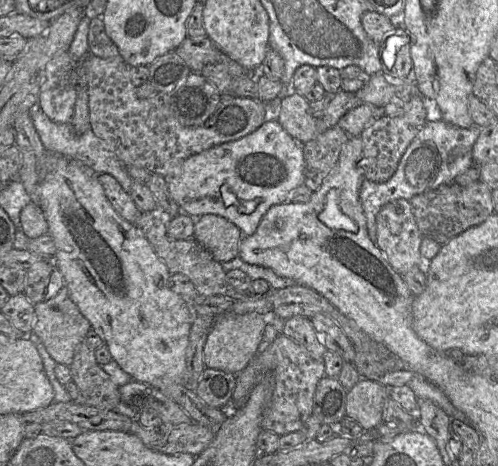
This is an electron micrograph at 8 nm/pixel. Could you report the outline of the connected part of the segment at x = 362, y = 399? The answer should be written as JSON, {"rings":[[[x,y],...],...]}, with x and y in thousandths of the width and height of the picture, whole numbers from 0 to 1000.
{"rings":[[[723,813],[697,841],[695,895],[715,903],[733,923],[745,923],[769,908],[769,876],[781,830],[745,818]]]}

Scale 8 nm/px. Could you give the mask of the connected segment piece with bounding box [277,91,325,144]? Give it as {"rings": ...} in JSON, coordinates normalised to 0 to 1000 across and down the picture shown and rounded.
{"rings":[[[594,195],[566,210],[556,260],[590,298],[606,309],[653,281],[647,275],[647,255],[639,258],[624,245],[622,221]]]}

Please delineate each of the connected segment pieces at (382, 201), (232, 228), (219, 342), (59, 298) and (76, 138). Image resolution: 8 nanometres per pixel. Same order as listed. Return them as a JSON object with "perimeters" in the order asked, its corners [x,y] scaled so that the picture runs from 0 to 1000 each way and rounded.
{"perimeters":[[[[890,258],[855,262],[815,320],[797,365],[781,386],[757,393],[729,382],[723,429],[735,468],[739,506],[749,521],[755,521],[755,464],[771,440],[795,427],[821,431],[833,418],[906,393],[914,380],[950,356],[950,313],[964,283],[966,275],[956,268],[944,275],[924,275]]],[[[412,459],[392,468],[390,511],[442,564],[480,547],[490,509],[484,494],[450,466]]],[[[456,670],[434,680],[410,740],[408,775],[412,788],[466,803],[482,800],[510,768],[526,730],[532,700],[528,678],[518,672],[480,676]]],[[[127,614],[110,637],[68,652],[68,670],[70,695],[66,712],[78,721],[112,779],[141,785],[147,777],[153,747],[169,732],[177,710],[185,702],[155,655],[143,644],[137,618]]],[[[76,219],[70,221],[58,238],[68,270],[94,324],[110,326],[135,339],[153,343],[185,363],[195,373],[221,373],[241,393],[247,406],[261,416],[267,384],[259,378],[253,354],[233,335],[233,330],[215,320],[209,305],[189,288],[181,273],[167,285],[153,285],[141,262],[106,262],[86,240]]]]}

